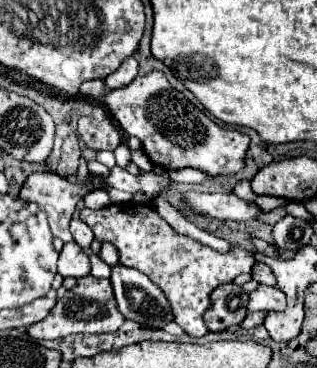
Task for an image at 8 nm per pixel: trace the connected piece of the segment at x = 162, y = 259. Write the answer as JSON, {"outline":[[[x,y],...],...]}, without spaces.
{"outline":[[[129,201],[109,205],[99,211],[83,209],[79,217],[93,229],[97,241],[109,241],[117,247],[121,265],[145,273],[167,295],[175,323],[193,337],[203,337],[209,333],[207,325],[203,323],[203,311],[209,307],[211,291],[223,283],[231,283],[241,273],[251,273],[255,265],[253,253],[239,245],[231,245],[231,251],[219,253],[193,241],[191,237],[175,233],[157,213],[157,209],[145,203]]]}

